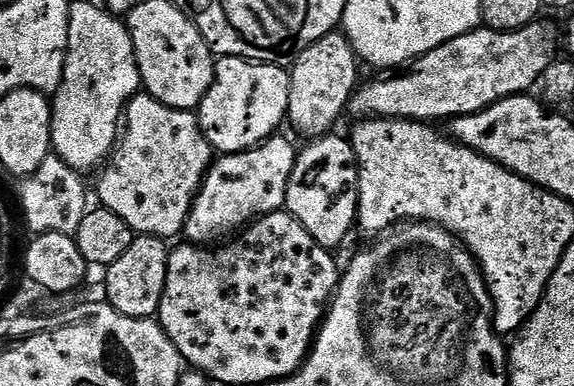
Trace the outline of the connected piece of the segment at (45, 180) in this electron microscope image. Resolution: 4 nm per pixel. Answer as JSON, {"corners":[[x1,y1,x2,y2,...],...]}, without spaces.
{"corners":[[54,155,45,159,37,171,22,178,19,189,19,205,23,208,23,221,32,230,32,234,56,233,57,235,75,236,81,227,81,219,89,211,87,205,87,185,81,174]]}

